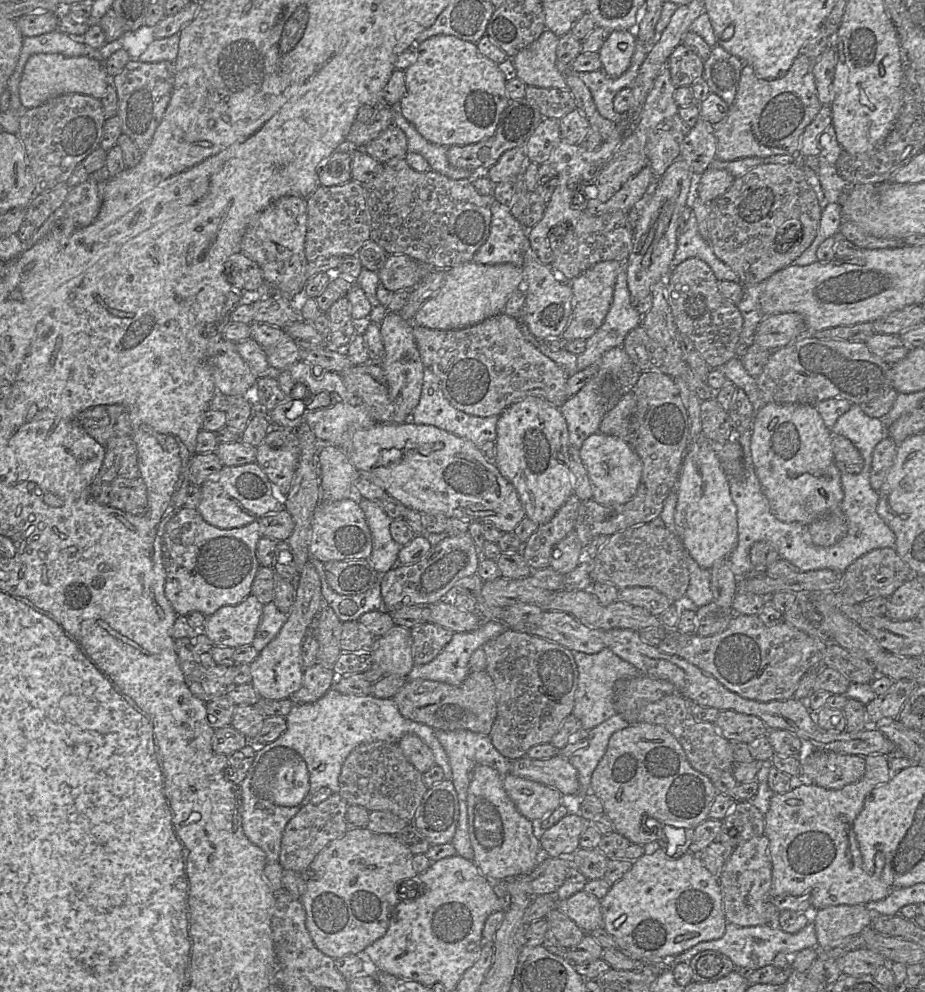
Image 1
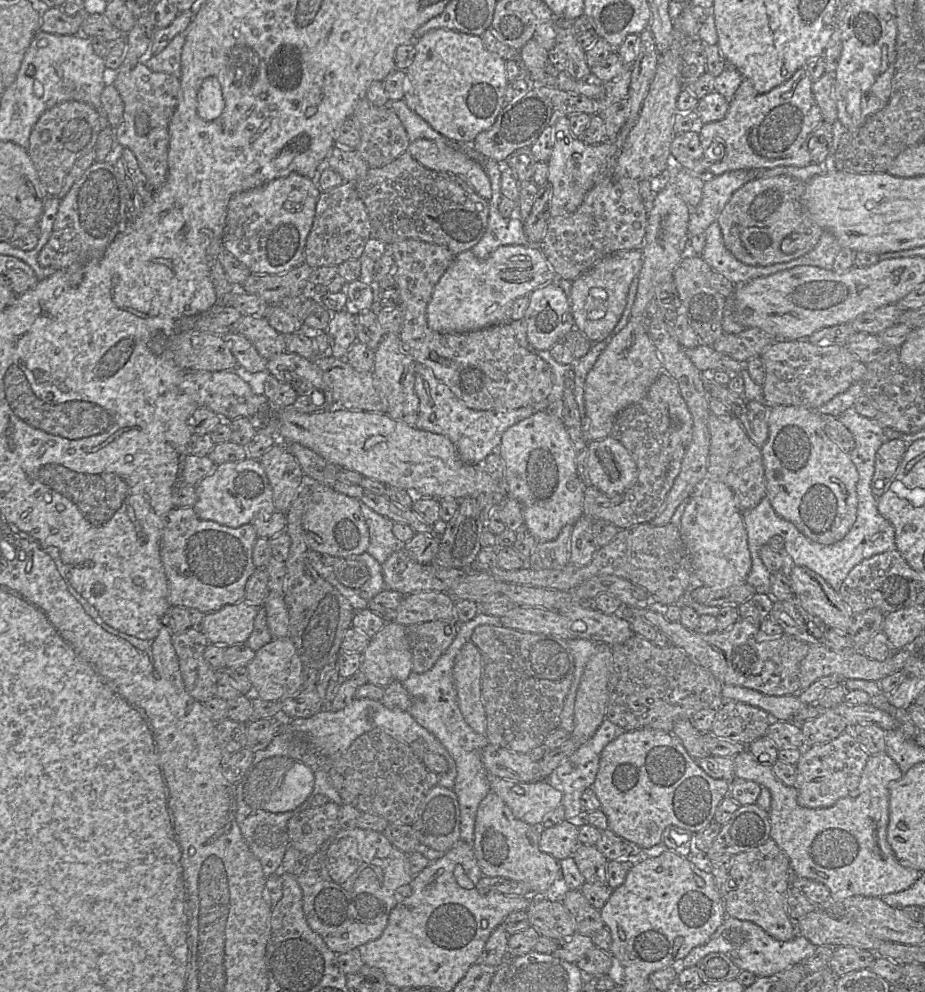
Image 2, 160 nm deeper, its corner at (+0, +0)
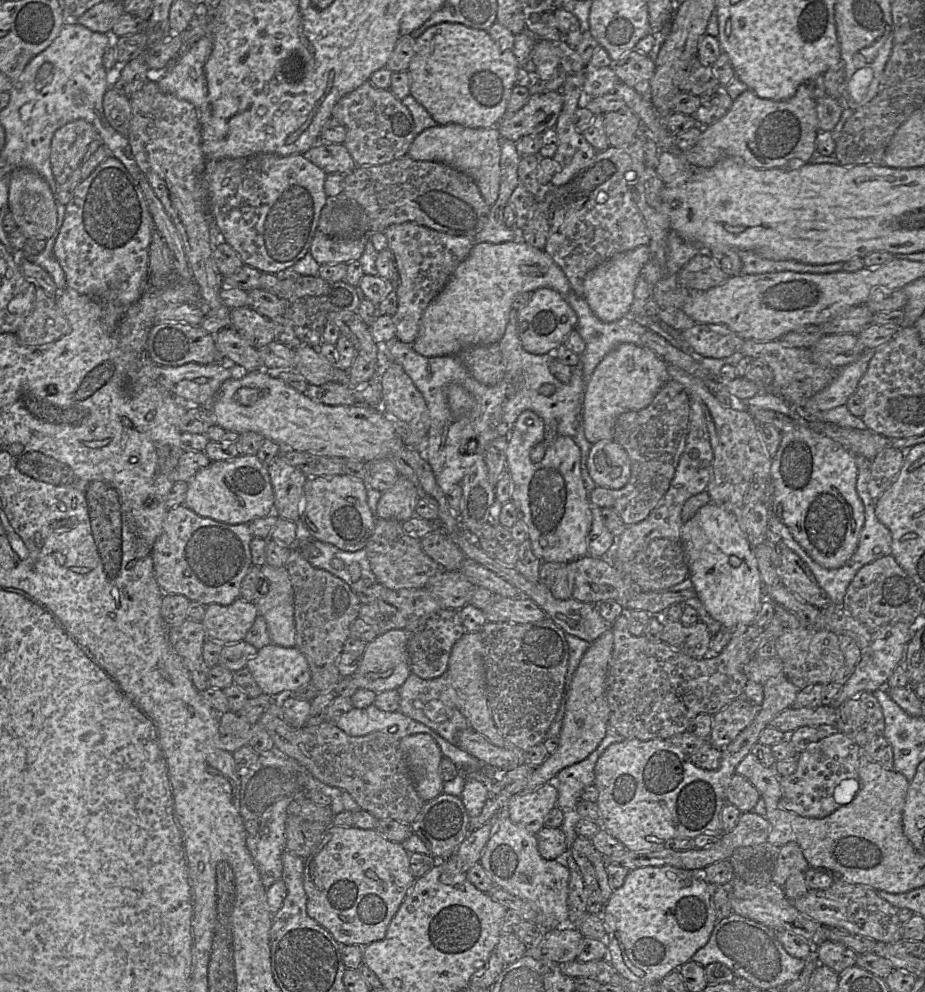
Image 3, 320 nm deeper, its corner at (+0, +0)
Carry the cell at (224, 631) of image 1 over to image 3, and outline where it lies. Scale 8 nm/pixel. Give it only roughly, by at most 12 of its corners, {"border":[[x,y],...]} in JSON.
{"border":[[238,597],[207,605],[207,639],[244,640],[258,615],[256,603]]}

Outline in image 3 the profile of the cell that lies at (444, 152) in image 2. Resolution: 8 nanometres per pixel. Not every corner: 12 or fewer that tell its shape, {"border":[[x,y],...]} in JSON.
{"border":[[436,125],[408,155],[468,175],[491,207],[499,196],[497,126]]}

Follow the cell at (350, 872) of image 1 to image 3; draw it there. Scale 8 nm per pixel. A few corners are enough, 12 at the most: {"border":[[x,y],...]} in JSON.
{"border":[[331,825],[304,860],[308,916],[384,939],[416,880],[376,829]]}

